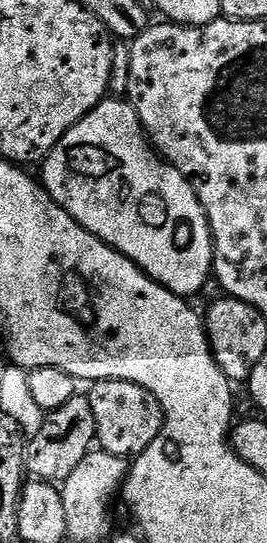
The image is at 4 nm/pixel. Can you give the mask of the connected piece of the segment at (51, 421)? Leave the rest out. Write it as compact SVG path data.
M76 394L65 405L48 413L38 434L30 437L25 448L26 471L36 479L61 484L82 467L84 458L95 442L96 420L86 395Z

